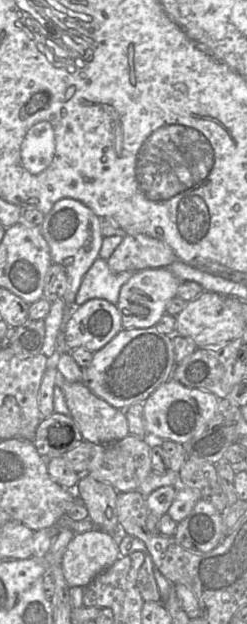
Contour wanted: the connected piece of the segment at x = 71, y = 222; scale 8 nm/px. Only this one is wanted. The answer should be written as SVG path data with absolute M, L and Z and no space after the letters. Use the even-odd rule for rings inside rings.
M62 198L58 200L50 212L45 215L40 229L49 246L52 263L62 265L65 268L68 278L68 287L62 297L65 302L65 308L55 342L55 352L52 356L47 357L47 367L49 367L56 366L60 355L64 353L71 354L71 349L65 342L65 327L72 314L78 308L78 305L75 303L76 293L84 275L99 257L104 237L101 232L99 217L84 203L73 198Z

